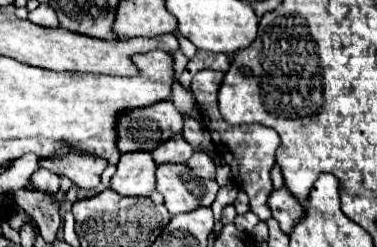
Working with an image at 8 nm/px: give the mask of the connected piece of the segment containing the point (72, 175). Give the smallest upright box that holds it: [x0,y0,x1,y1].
[38,152,108,190]

